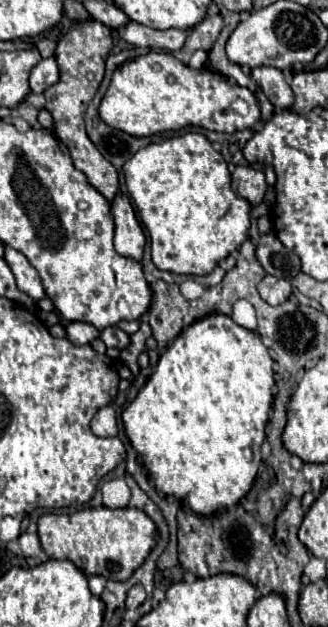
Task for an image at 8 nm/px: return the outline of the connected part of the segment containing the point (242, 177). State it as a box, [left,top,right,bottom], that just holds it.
[231,165,267,205]

